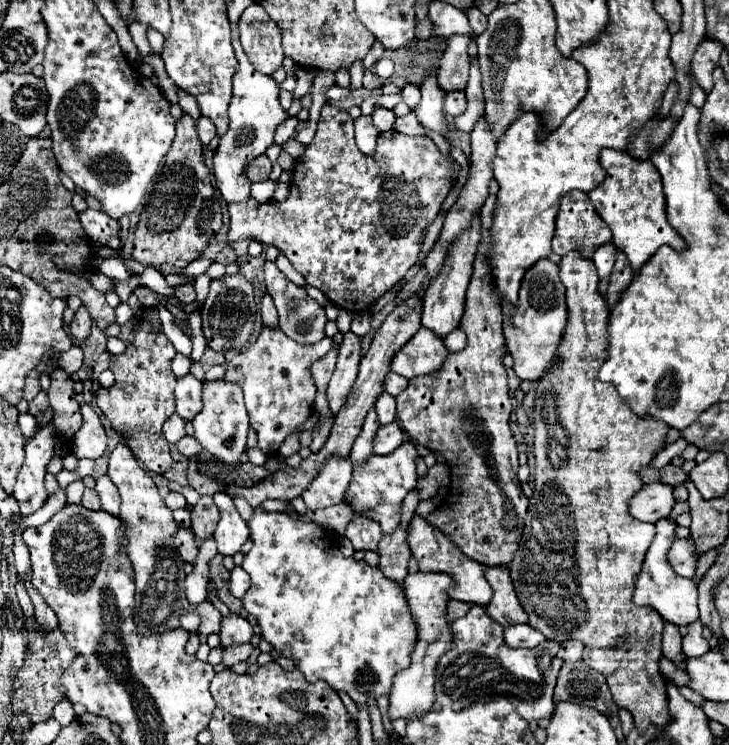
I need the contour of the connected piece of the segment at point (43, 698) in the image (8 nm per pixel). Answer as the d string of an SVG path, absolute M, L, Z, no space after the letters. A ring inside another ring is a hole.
M38 627L38 633L28 637L28 655L22 665L22 671L18 671L18 677L14 681L14 697L12 697L14 713L28 711L32 715L32 723L48 719L52 715L56 701L66 699L66 695L62 693L60 677L66 671L66 667L74 661L74 657L76 657L76 653L70 649L70 645L64 639L60 629L56 629L54 633L48 633L44 637Z

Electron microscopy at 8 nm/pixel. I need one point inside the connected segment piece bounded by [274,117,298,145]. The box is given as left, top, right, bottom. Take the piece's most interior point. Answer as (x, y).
(286, 130)

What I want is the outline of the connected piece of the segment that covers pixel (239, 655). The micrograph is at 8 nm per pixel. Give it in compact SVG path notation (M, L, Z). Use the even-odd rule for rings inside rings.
M246 643L246 645L232 645L232 647L226 647L222 663L224 663L226 667L232 667L232 665L236 665L236 663L242 663L242 661L246 661L246 659L250 657L252 649L254 649L254 647L252 647L250 643Z

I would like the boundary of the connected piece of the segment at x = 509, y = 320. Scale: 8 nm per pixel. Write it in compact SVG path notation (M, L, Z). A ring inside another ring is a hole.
M538 259L520 283L518 303L502 301L504 315L504 337L506 347L514 357L514 373L520 379L536 381L546 371L546 365L556 359L556 347L562 337L562 327L566 327L566 301L564 285L558 279L558 265L550 259Z

